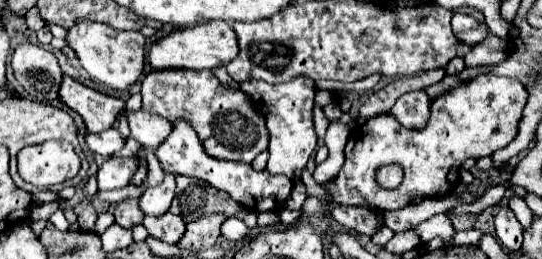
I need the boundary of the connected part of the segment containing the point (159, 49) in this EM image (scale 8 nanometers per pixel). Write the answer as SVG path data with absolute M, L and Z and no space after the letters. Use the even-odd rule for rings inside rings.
M209 21L195 27L177 29L149 49L149 65L155 69L217 69L229 65L239 53L233 27L225 21Z

